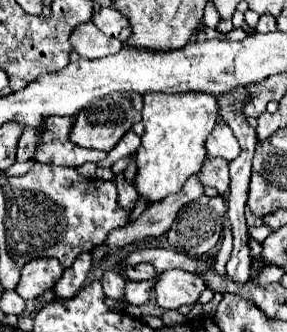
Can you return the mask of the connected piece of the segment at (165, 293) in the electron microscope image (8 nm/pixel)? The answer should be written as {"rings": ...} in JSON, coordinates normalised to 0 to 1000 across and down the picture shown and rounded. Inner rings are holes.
{"rings":[[[571,816],[537,864],[544,913],[564,931],[620,931],[634,919],[676,919],[697,883],[718,870],[711,840],[655,816]]]}

